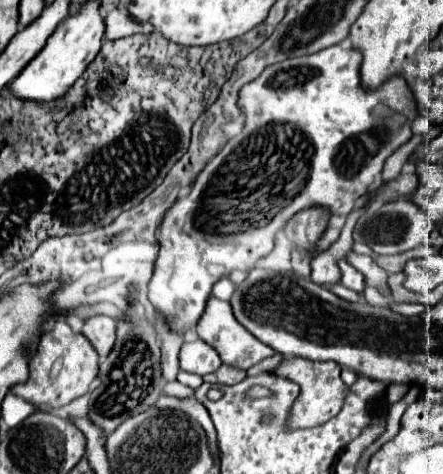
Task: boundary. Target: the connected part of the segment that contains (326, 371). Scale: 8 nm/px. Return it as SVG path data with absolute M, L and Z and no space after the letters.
M284 358L274 370L276 376L290 378L300 386L300 394L292 408L292 426L318 426L328 422L338 414L342 402L346 400L348 386L340 378L340 366L334 362L312 362L306 358Z

